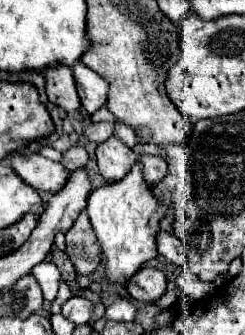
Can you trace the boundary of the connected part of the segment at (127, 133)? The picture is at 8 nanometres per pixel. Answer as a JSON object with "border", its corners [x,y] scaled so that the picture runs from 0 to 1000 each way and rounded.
{"border":[[[469,364],[469,394],[461,394],[461,406],[469,412],[486,412],[510,436],[551,436],[551,430],[567,430],[567,400],[551,400],[551,388],[543,382],[527,382],[527,376],[510,376],[510,370],[494,370],[494,364]]]}

